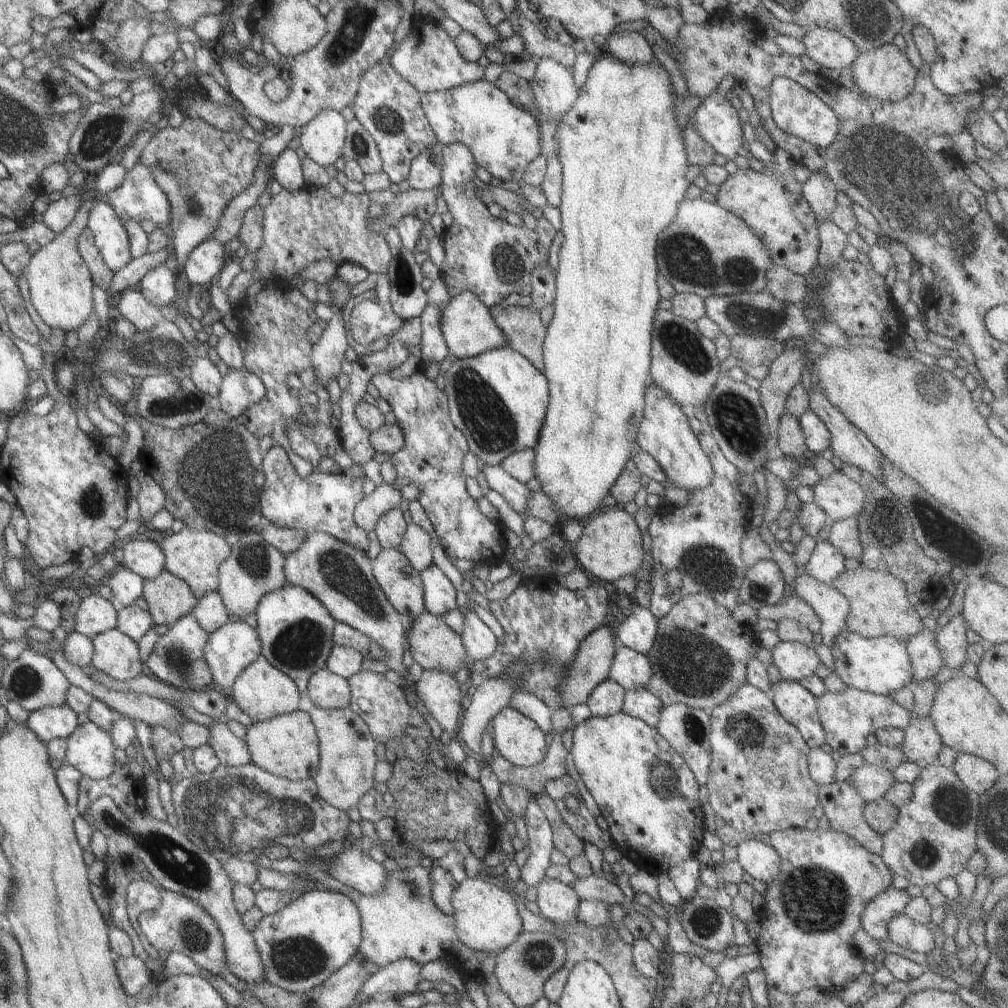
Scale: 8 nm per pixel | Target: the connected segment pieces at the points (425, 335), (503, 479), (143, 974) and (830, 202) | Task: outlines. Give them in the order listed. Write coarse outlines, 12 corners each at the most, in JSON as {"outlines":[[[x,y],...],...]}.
{"outlines":[[[427,303],[419,316],[422,366],[449,355],[440,331],[441,305]],[[481,465],[488,487],[524,520],[531,494],[499,465]],[[135,955],[115,958],[126,995],[150,983],[145,963]],[[813,170],[801,194],[816,226],[829,219],[836,188],[821,170]]]}

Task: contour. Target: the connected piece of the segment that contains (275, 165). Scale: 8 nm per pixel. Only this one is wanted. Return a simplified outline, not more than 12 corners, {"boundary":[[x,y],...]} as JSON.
{"boundary":[[288,147],[272,160],[270,178],[283,189],[305,186],[300,159]]}

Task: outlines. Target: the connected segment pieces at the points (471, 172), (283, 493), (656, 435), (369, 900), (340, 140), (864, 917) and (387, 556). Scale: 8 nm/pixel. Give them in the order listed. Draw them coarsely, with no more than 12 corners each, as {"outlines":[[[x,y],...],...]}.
{"outlines":[[[464,144],[439,147],[439,277],[490,308],[529,295],[556,230],[492,216]],[[272,444],[257,504],[278,527],[328,534],[364,552],[352,519],[363,479],[302,477]],[[645,387],[637,446],[666,482],[706,487],[712,464],[687,412]],[[419,864],[352,902],[355,957],[379,967],[444,958],[461,980],[492,972],[432,901]],[[319,111],[297,140],[316,165],[342,156],[346,121]],[[890,884],[866,904],[860,928],[875,940],[886,939],[887,921],[909,899]],[[401,551],[370,569],[385,598],[412,621],[424,611],[420,576]]]}

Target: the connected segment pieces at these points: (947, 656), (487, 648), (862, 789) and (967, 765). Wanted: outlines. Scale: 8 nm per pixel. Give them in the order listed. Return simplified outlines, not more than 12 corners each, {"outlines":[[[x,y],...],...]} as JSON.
{"outlines":[[[955,613],[935,635],[944,666],[966,660],[965,621]],[[467,608],[458,635],[469,662],[487,658],[498,640]],[[865,763],[848,778],[865,802],[882,797],[896,780]],[[956,754],[950,769],[976,795],[999,776],[992,764]]]}

